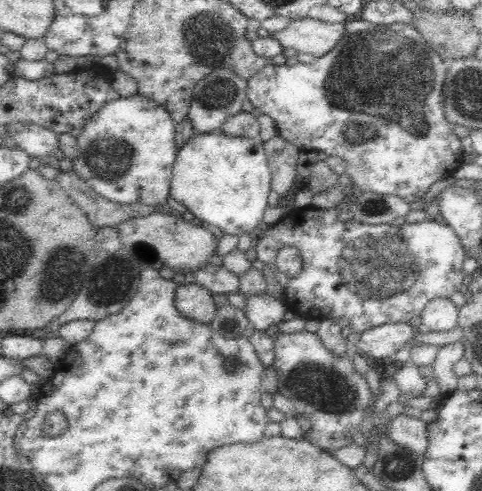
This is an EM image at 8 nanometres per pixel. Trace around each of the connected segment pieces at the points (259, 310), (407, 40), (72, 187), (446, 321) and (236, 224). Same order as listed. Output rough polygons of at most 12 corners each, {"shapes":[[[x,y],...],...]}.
{"shapes":[[[282,296],[248,297],[245,315],[251,329],[267,330],[282,322]],[[348,18],[247,98],[361,192],[409,203],[463,163],[446,62]],[[76,171],[56,179],[94,227],[155,212],[100,196]],[[435,298],[420,315],[426,331],[452,332],[459,308]],[[194,134],[169,193],[223,234],[264,227],[259,137]]]}

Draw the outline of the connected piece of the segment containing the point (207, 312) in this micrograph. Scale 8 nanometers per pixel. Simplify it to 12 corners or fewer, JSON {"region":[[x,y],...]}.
{"region":[[188,279],[176,286],[174,307],[202,324],[214,320],[213,294]]}

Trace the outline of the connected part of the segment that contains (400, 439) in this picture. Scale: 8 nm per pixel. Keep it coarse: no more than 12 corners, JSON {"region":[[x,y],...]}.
{"region":[[417,414],[392,419],[388,439],[421,459],[428,449],[426,424]]}

